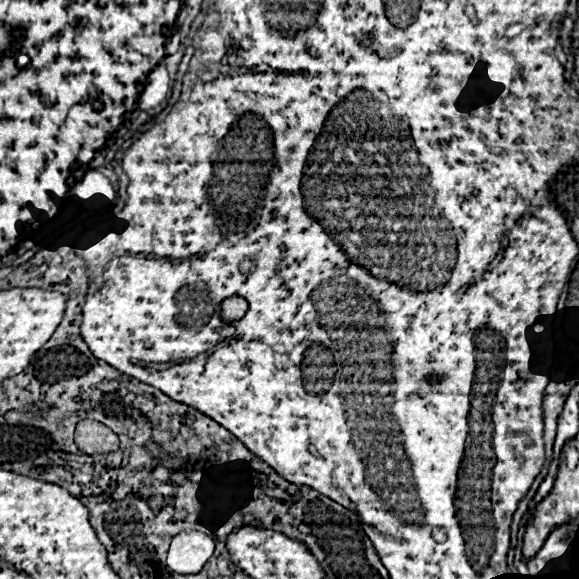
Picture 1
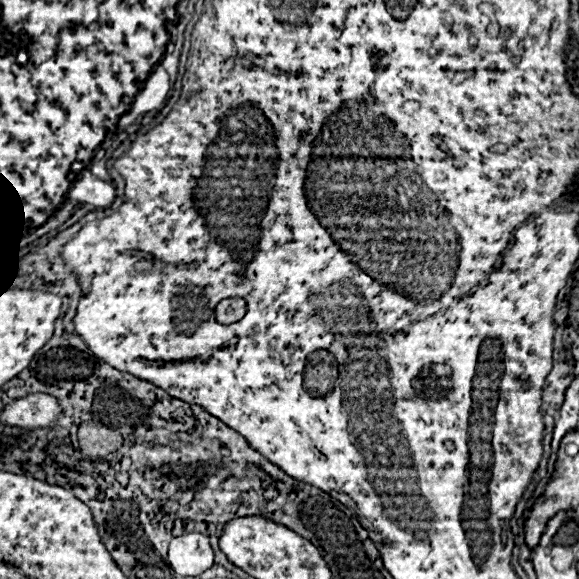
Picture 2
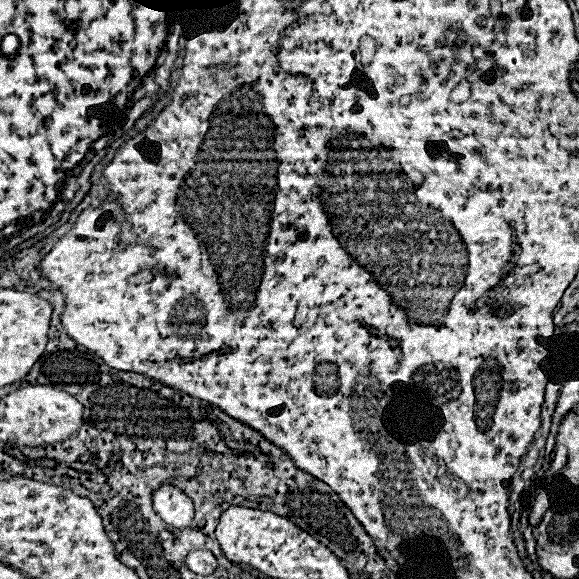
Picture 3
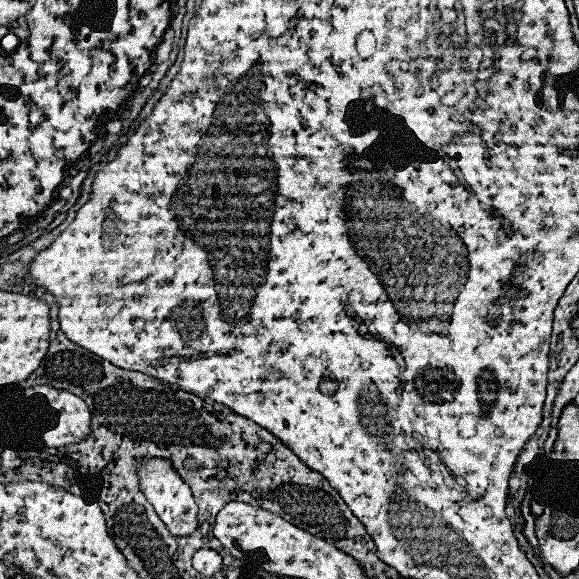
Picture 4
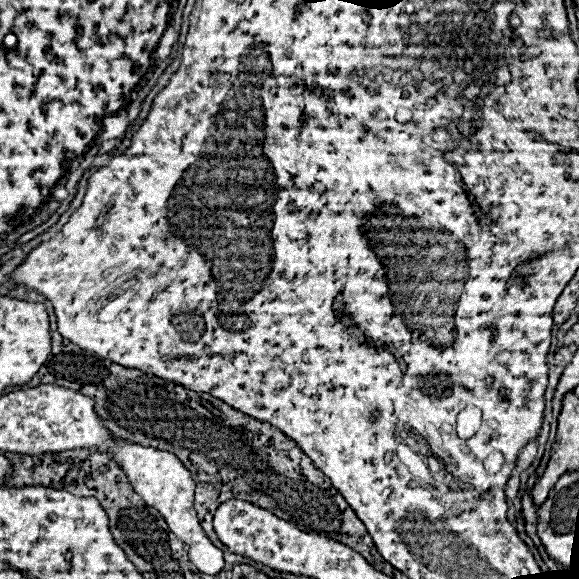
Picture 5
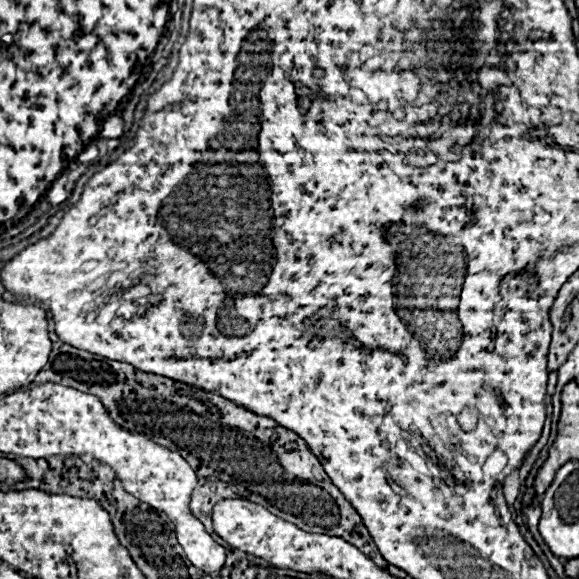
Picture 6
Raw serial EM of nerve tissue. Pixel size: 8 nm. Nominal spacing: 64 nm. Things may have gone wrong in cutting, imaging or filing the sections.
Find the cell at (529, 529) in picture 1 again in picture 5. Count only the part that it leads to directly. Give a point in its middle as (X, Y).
(576, 447)

